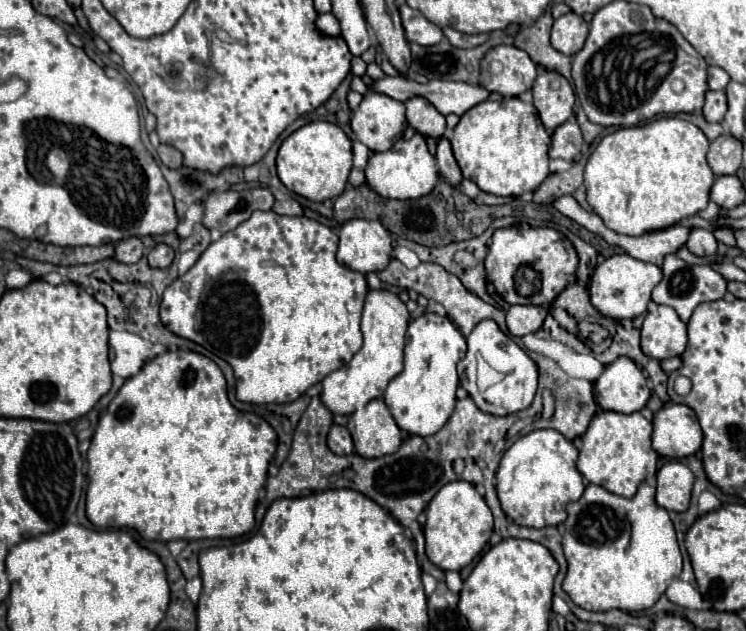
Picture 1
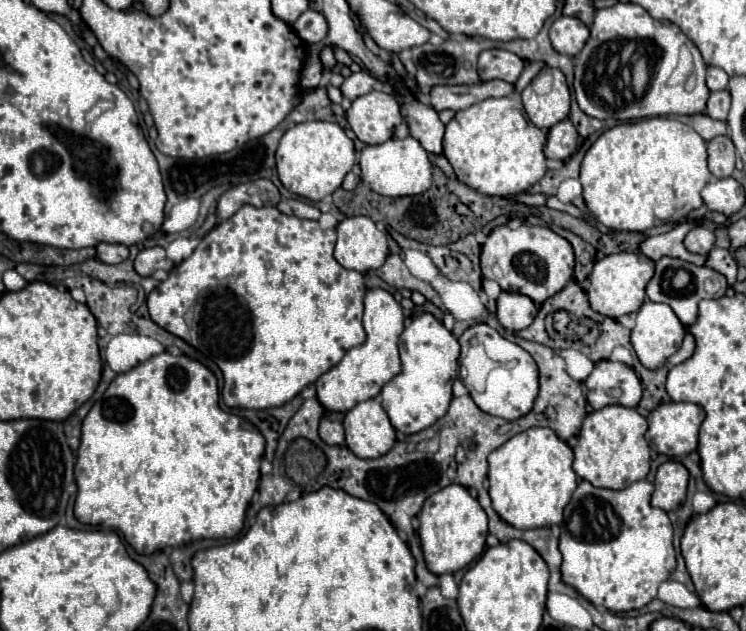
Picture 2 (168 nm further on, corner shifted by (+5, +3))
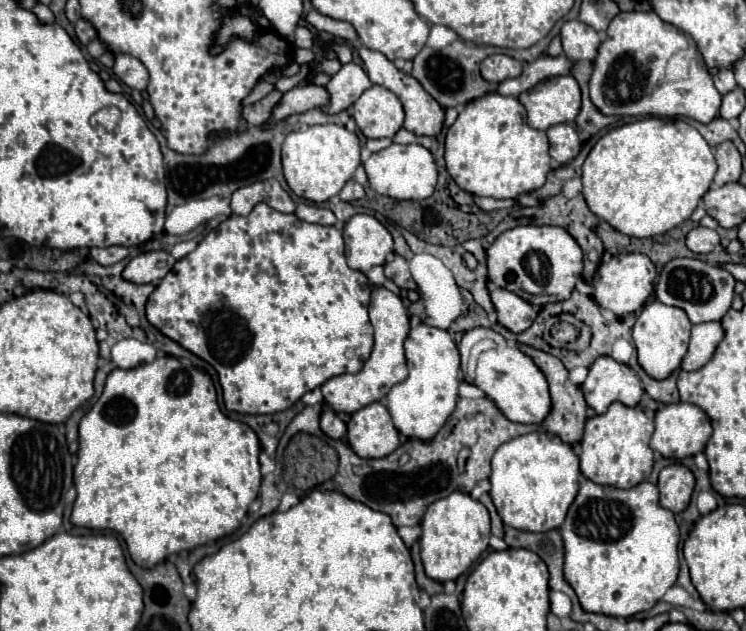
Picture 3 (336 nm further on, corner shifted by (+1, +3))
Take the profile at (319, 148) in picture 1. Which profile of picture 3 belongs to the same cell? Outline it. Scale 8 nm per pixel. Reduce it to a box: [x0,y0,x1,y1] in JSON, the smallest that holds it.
[282,124,360,202]

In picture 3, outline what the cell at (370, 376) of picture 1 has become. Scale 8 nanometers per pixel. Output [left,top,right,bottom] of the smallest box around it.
[322,288,410,414]

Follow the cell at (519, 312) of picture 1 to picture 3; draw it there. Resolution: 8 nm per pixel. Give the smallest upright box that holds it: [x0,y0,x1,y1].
[492,288,536,332]

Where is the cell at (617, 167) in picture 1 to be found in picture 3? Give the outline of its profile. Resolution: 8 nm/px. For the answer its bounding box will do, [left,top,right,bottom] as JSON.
[582,116,716,238]

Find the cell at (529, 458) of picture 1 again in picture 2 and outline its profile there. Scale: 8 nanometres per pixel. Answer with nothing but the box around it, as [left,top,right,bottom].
[488,428,578,528]

